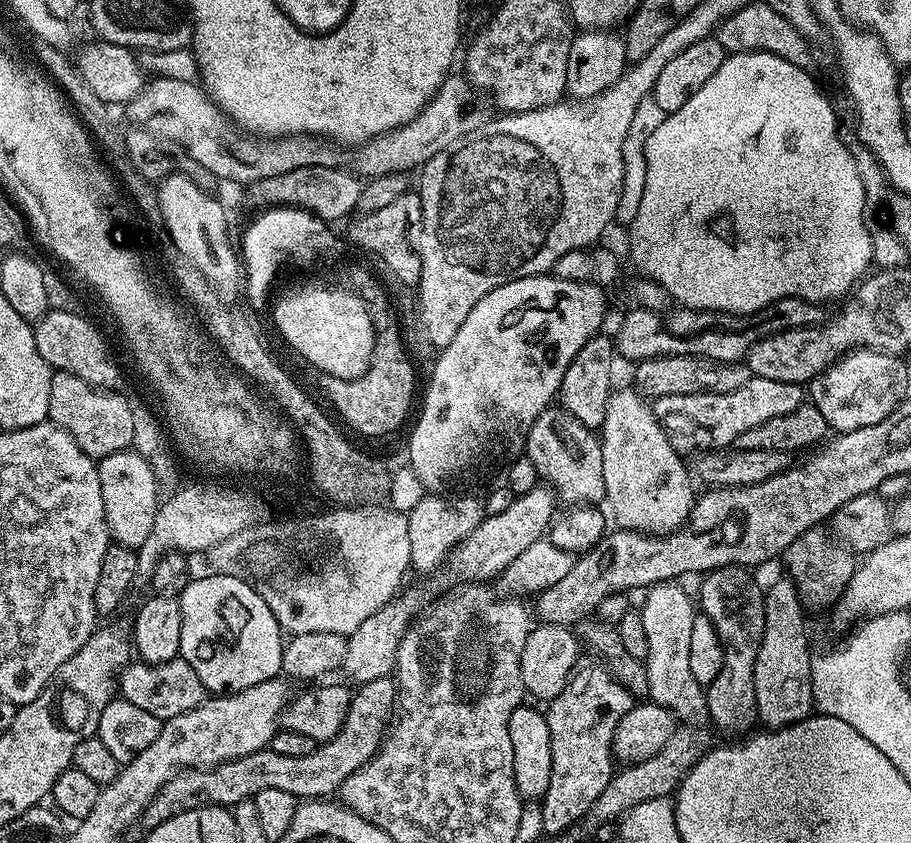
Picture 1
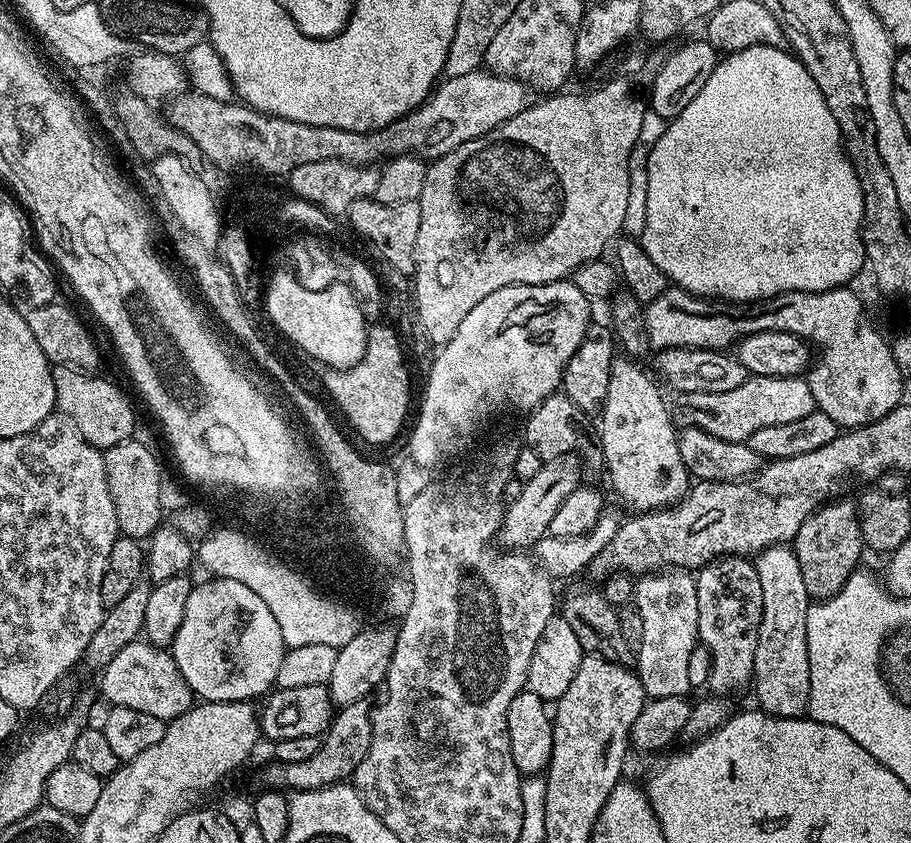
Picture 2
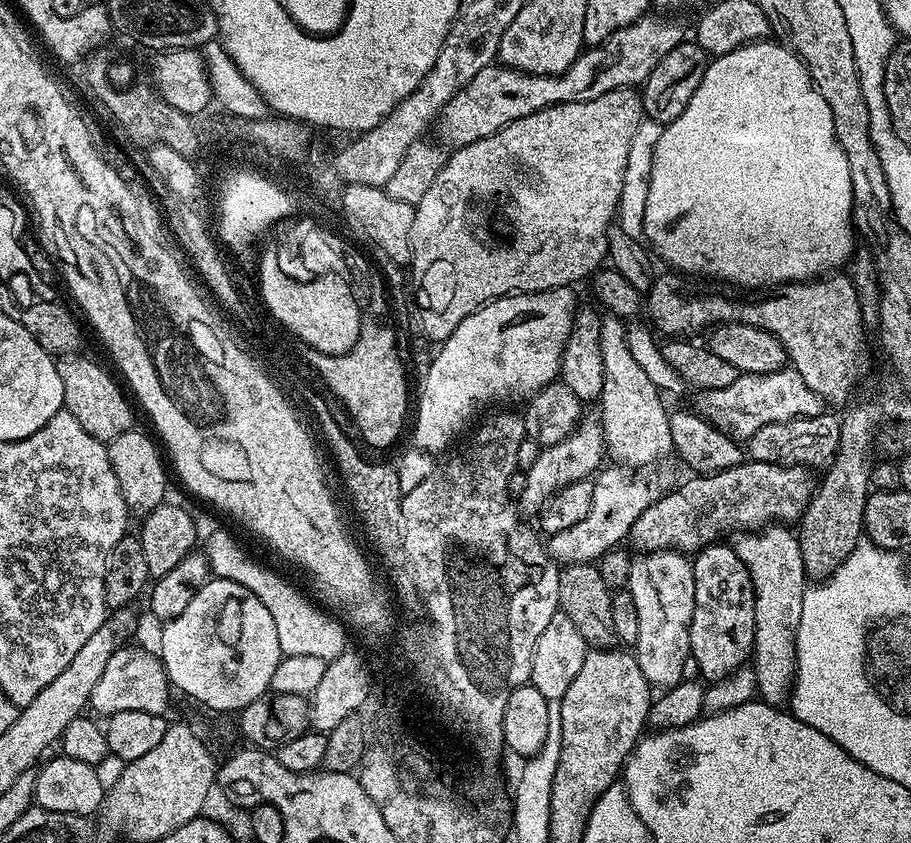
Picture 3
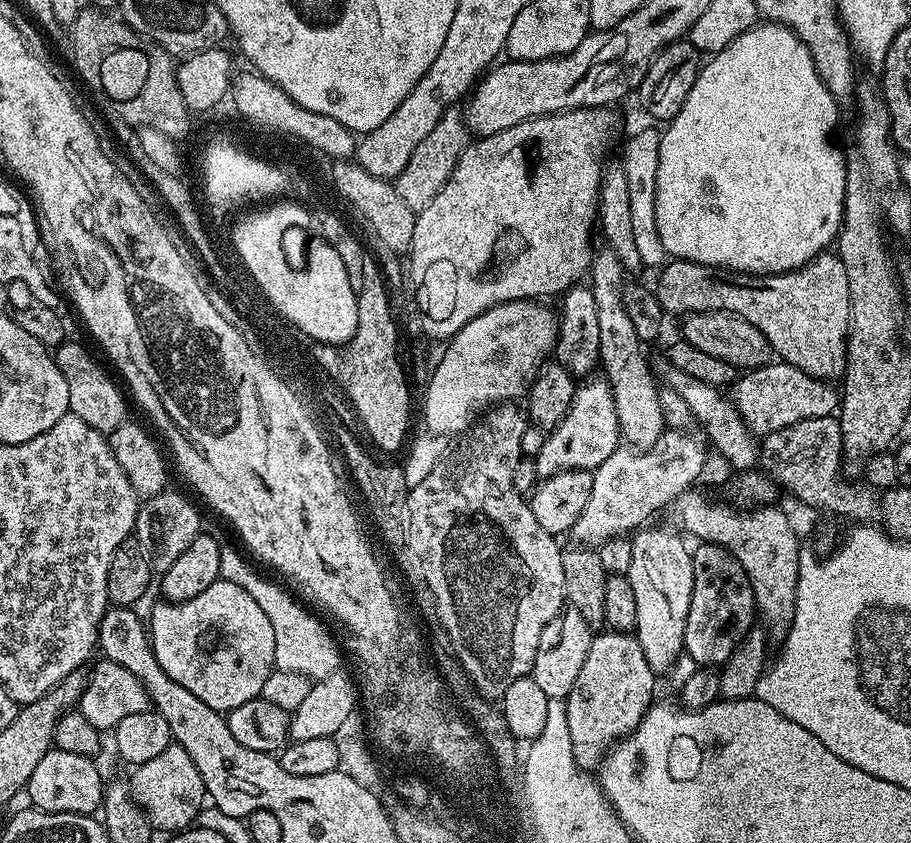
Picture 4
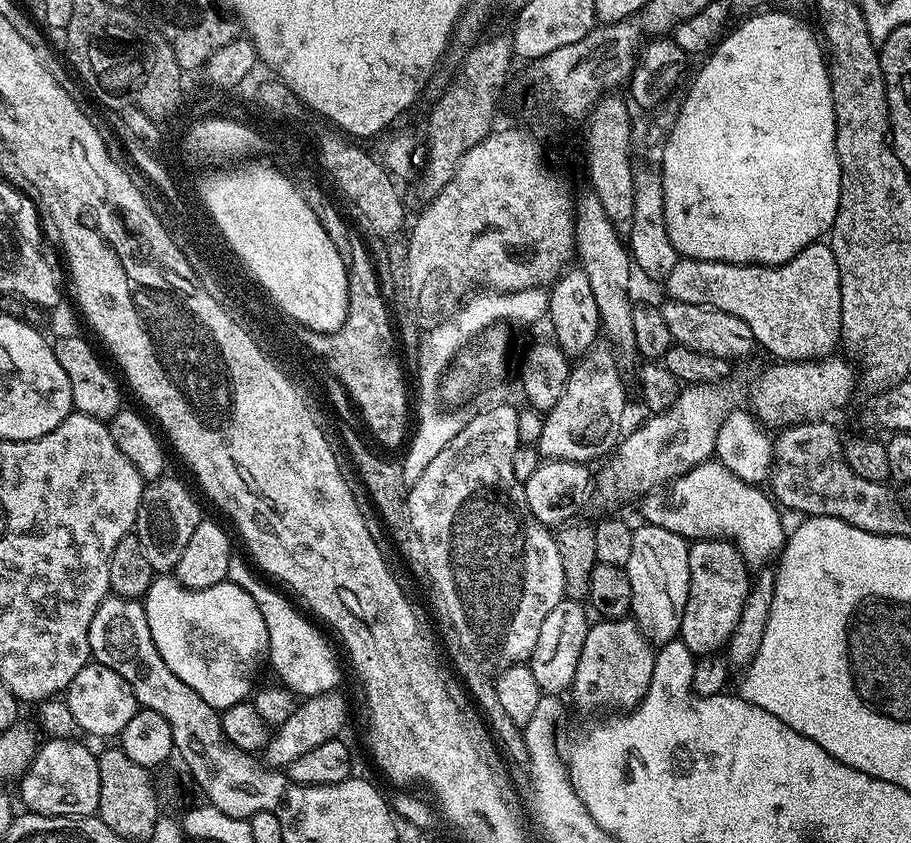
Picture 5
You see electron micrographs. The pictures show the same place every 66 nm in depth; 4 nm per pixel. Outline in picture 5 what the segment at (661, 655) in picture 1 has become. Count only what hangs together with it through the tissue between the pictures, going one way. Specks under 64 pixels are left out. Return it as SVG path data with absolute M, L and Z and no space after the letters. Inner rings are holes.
M647 522L641 525L634 531L634 547L630 550L630 562L626 566L632 591L630 616L649 644L659 646L677 639L680 634L686 598L690 594L690 544L684 537L662 530L662 526Z

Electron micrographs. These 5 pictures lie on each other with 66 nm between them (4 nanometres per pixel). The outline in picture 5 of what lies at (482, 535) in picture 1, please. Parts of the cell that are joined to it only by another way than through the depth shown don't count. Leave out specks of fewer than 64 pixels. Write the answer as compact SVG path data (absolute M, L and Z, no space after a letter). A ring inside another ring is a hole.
M598 342L571 365L568 385L554 406L544 416L542 438L535 447L544 460L565 460L591 465L599 456L607 457L622 439L620 423L624 420L624 382L616 366L618 358L611 344Z

